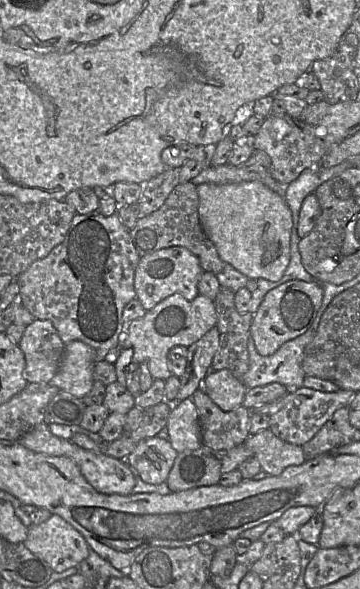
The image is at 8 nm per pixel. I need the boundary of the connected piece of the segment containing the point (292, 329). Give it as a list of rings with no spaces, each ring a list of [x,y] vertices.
[[[290,280],[269,291],[254,315],[250,336],[262,356],[273,355],[284,343],[306,333],[322,305],[323,288],[316,282]]]

